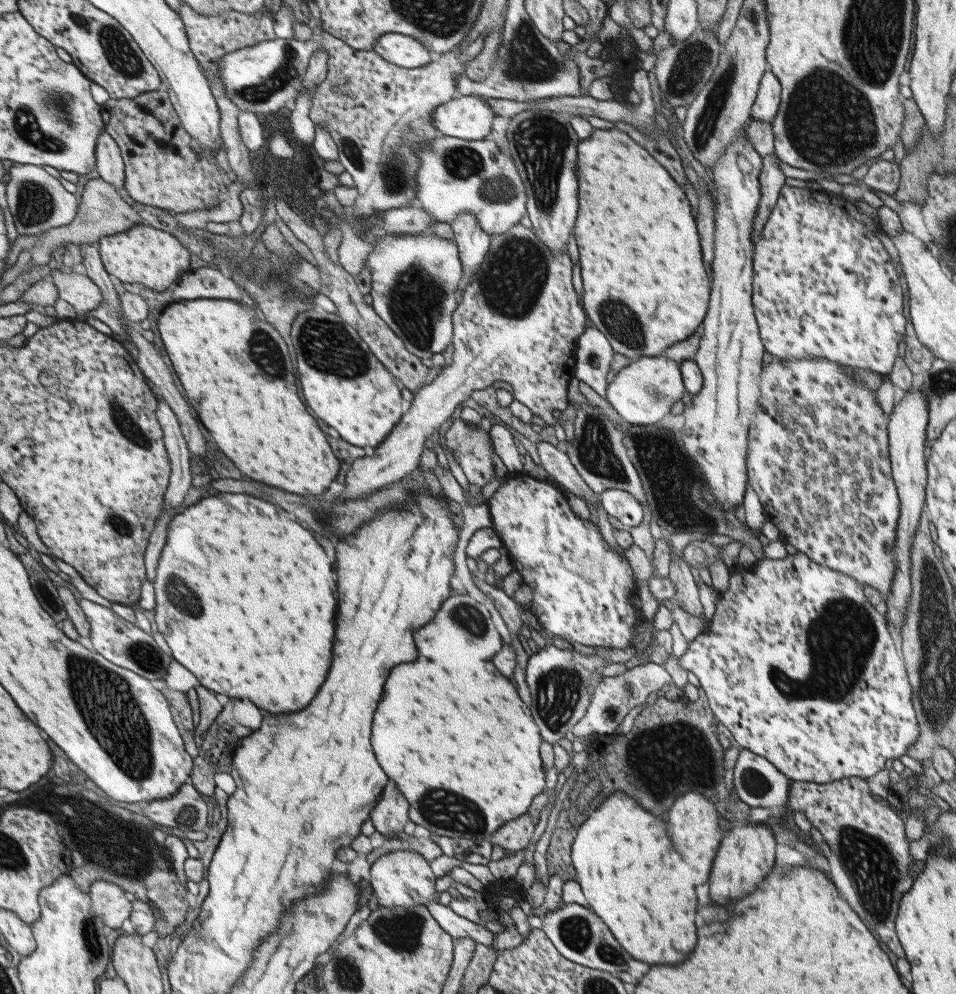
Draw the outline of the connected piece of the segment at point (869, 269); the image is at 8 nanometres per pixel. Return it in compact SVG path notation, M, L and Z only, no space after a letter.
M783 184L754 244L751 284L751 302L759 336L772 357L782 360L825 358L881 376L889 374L905 330L903 290L889 254L875 238L877 224L878 220L864 216L855 206L849 214L845 206L833 204L823 192Z

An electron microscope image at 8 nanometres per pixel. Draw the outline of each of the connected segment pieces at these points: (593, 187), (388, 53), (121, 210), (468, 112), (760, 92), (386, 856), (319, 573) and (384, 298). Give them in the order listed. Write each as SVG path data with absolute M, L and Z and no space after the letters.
M616 127L609 130L593 129L591 136L577 144L577 198L579 198L579 210L573 226L573 236L579 250L579 266L581 266L581 280L583 280L583 296L581 302L585 302L584 309L589 310L591 324L605 336L613 353L623 355L632 361L641 357L659 356L668 346L675 342L684 341L699 328L699 322L705 317L707 311L707 299L709 299L709 286L707 286L707 274L701 262L701 252L695 232L695 220L689 210L689 202L683 196L681 188L673 182L673 178L661 168L657 160L653 160L643 148L625 132Z
M385 33L377 38L373 50L389 63L406 69L417 69L429 62L429 50L409 35Z
M101 177L91 179L84 186L79 213L73 223L45 231L39 241L29 251L31 254L29 265L31 263L37 265L46 264L51 260L51 252L59 248L59 246L67 246L69 244L81 246L99 243L99 240L104 236L125 232L139 224L145 224L143 218L131 208L131 204L127 205L127 202L121 196L120 190L117 190L113 184L103 180Z
M459 95L433 113L433 126L440 136L477 141L487 136L496 112L485 98Z
M765 68L764 74L760 75L759 85L755 94L753 105L750 109L750 116L752 120L767 121L771 124L772 119L775 117L780 100L780 85L778 79L771 73L768 68Z
M397 850L379 855L369 868L369 880L372 892L376 895L379 907L426 905L435 900L435 876L428 862L415 851Z
M219 494L219 496L201 500L199 504L187 508L183 514L175 516L175 520L169 526L167 546L163 548L163 556L157 568L154 590L158 602L154 617L158 632L168 643L173 659L177 659L185 668L189 668L209 690L215 690L227 696L251 698L251 702L255 702L259 708L265 708L275 714L297 712L297 710L303 710L311 702L311 698L315 698L315 694L319 692L321 684L325 682L331 670L333 642L335 642L335 616L337 616L337 600L335 600L337 572L333 568L331 558L321 548L321 544L313 538L313 534L301 524L297 524L295 520L291 520L283 508L279 510L271 502L265 502L247 494Z
M429 230L426 234L385 234L371 243L371 252L363 262L371 274L371 308L414 356L429 359L435 352L442 352L454 336L452 312L461 276L457 245Z

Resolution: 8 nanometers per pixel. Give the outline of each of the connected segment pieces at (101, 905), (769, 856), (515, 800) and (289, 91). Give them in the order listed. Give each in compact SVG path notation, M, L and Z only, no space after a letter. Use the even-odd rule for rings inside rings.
M107 880L94 882L89 890L93 911L97 912L111 929L120 929L133 913L133 901L127 898L125 891L117 881Z
M747 821L742 826L729 828L720 841L717 858L713 858L713 870L709 872L709 898L717 904L725 904L751 892L757 882L768 876L775 856L775 842L767 825Z
M451 648L449 652L443 654L443 658L435 658L435 660L421 656L421 650L417 650L417 658L413 662L405 662L401 666L395 666L393 674L389 674L389 690L385 690L385 702L381 702L381 710L377 710L377 718L373 718L373 750L377 750L377 758L381 758L381 766L385 766L385 774L389 774L389 778L397 784L399 792L407 800L409 820L427 828L430 834L447 838L485 840L487 842L489 836L501 828L501 825L521 816L527 810L527 806L531 804L531 798L537 796L545 788L543 764L539 760L541 738L539 738L537 726L533 724L527 706L515 694L515 686L507 678L503 678L495 668L491 672L487 672L485 662L491 662L491 658L481 660L481 658L475 658L475 656L465 654L465 652L461 654L461 648ZM435 662L445 662L445 668L441 668ZM433 790L435 790L435 796L427 796Z
M277 38L248 46L221 58L222 80L228 96L240 111L275 114L281 108L292 108L292 101L302 90L302 78L309 69L311 57L321 50L320 39Z

